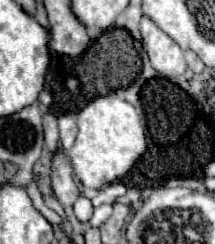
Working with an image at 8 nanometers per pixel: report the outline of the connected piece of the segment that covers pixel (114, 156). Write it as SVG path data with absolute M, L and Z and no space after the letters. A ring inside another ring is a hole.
M128 88L98 96L78 112L78 136L68 158L86 188L102 188L122 178L147 150L146 115L140 104L128 100Z

